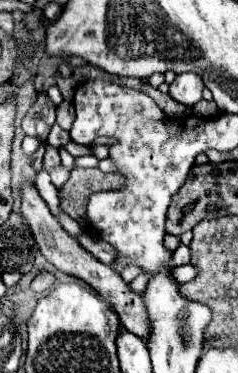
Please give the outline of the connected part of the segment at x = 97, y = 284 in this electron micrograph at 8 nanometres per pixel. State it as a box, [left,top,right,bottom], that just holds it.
[20,182,150,340]

